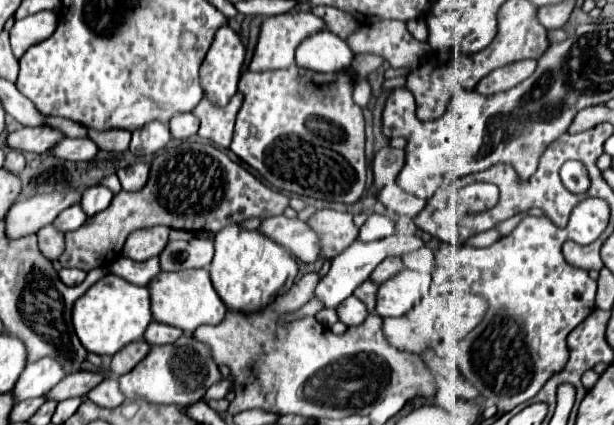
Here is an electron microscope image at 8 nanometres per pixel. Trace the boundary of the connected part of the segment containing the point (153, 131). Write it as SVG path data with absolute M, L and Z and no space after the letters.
M151 122L151 124L133 132L133 140L131 140L129 150L135 156L149 156L149 154L163 150L169 144L169 140L171 140L169 128L161 122Z

